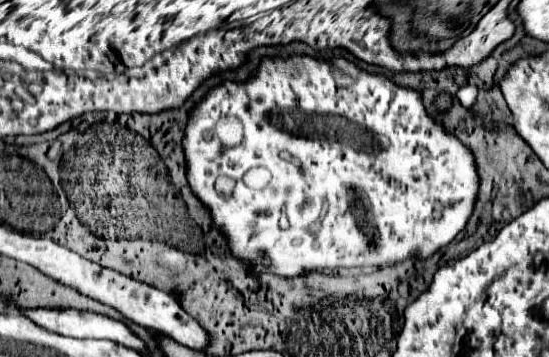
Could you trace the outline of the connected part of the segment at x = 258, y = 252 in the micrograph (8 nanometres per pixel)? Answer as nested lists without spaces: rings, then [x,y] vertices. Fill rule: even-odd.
[[[292,56],[290,60],[264,58],[258,74],[252,80],[248,80],[244,84],[224,82],[224,84],[212,88],[190,116],[190,124],[186,126],[184,154],[186,154],[186,162],[188,162],[188,184],[194,190],[194,194],[204,202],[204,206],[210,208],[214,222],[220,226],[220,230],[224,232],[224,236],[230,242],[234,256],[252,264],[256,272],[274,272],[276,276],[282,276],[282,278],[302,276],[304,270],[318,270],[324,266],[328,266],[328,268],[336,268],[336,266],[354,268],[354,266],[374,266],[374,264],[390,266],[390,264],[402,262],[410,256],[420,256],[420,258],[432,256],[442,244],[448,244],[450,240],[454,240],[454,236],[466,226],[466,220],[468,220],[470,212],[474,210],[474,200],[478,194],[478,174],[476,174],[476,164],[474,164],[472,152],[456,136],[446,134],[446,130],[438,122],[434,122],[434,118],[430,118],[426,114],[420,94],[416,90],[396,86],[382,74],[362,72],[356,64],[352,64],[344,58],[334,58],[330,64],[324,60],[308,58],[308,56],[304,56],[304,58]],[[222,116],[236,116],[244,124],[244,140],[234,148],[224,148],[216,136],[214,126]],[[256,166],[266,168],[270,172],[270,182],[262,190],[254,190],[254,188],[246,186],[242,180],[242,176],[250,168],[256,168]],[[222,176],[232,178],[236,182],[230,196],[222,196],[220,190],[216,188],[216,180]],[[358,204],[360,204],[360,208],[364,208],[364,214],[354,214],[354,208],[358,208]]]

